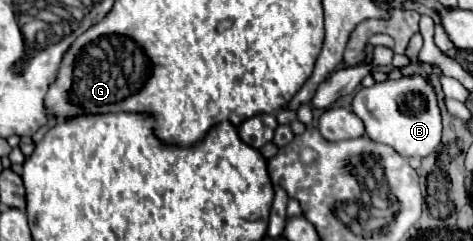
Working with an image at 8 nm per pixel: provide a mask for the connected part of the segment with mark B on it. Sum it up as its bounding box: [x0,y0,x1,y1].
[353,76,441,158]

